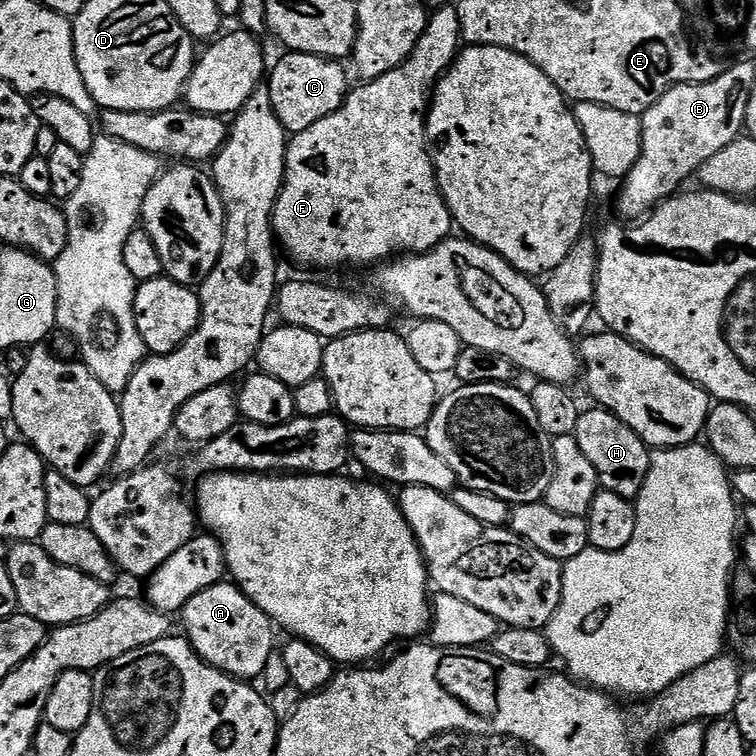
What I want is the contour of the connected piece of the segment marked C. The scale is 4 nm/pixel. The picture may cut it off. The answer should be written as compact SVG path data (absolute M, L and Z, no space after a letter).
M288 52L273 68L271 65L266 87L270 102L274 106L274 114L278 122L282 122L285 132L295 134L310 130L314 122L322 122L322 118L343 108L344 100L350 91L344 66L338 60L328 60L324 56L301 52Z

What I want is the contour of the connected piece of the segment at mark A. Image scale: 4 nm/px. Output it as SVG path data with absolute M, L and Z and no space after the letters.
M221 582L194 594L182 610L183 635L192 643L192 649L210 666L236 680L252 682L263 677L266 662L274 651L276 640L272 619L258 610L254 602L232 582Z

